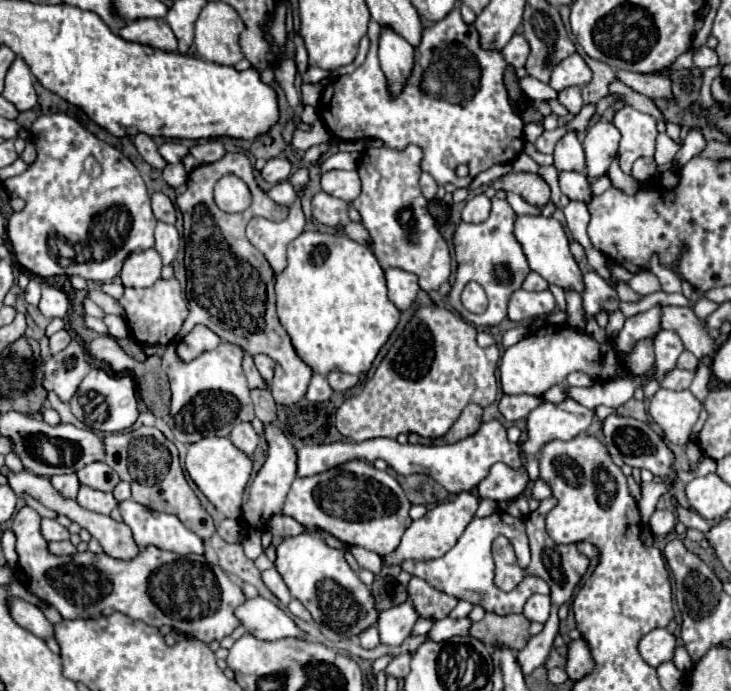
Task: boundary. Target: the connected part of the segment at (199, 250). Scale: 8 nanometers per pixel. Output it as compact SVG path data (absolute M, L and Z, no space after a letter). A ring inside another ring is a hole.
M226 154L222 160L194 168L188 174L188 188L176 198L176 206L184 216L184 240L186 240L186 300L190 314L178 334L186 336L196 324L206 324L222 340L232 342L246 352L268 354L276 362L272 379L272 396L276 402L290 406L296 404L312 380L312 368L294 352L288 332L282 328L276 314L276 294L274 294L274 270L268 260L246 240L244 228L254 216L262 216L280 222L288 216L286 206L274 204L254 182L250 160L244 154ZM236 174L246 182L252 194L252 204L240 214L226 214L218 210L212 190L214 184L226 176Z

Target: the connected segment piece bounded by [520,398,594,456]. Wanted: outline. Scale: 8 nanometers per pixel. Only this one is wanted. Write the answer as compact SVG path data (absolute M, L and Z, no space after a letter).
M566 398L560 404L544 402L528 414L528 438L522 442L520 450L526 456L536 456L542 450L542 444L550 440L572 440L574 436L586 432L592 418L594 412L572 398Z

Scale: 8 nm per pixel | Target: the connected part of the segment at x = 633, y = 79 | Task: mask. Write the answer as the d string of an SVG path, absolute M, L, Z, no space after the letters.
M618 72L616 74L624 84L628 84L632 90L646 94L654 100L674 100L672 88L670 88L670 78L656 76L656 74L636 74L636 72Z

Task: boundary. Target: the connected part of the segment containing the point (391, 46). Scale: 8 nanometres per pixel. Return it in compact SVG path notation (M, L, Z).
M384 26L380 32L378 56L380 56L380 66L388 78L390 92L398 94L412 70L414 46L402 36L398 36L392 28Z

